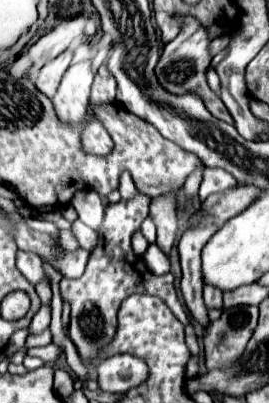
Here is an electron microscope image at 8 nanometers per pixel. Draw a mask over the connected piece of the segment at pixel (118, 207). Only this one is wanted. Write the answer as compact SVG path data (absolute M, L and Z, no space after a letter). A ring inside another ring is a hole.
M137 195L129 201L119 201L115 205L107 205L105 209L105 219L103 219L103 225L99 229L99 245L91 251L91 257L89 257L89 263L87 263L87 269L85 273L79 277L79 279L63 279L61 281L61 297L67 299L71 303L71 323L69 323L69 339L75 343L77 351L79 351L79 357L83 363L91 365L93 359L97 359L97 355L101 353L103 347L107 347L107 343L115 337L115 329L117 329L117 311L119 311L119 305L123 303L123 299L127 299L129 295L135 295L135 293L147 293L147 295L155 295L159 299L163 299L167 303L167 307L173 311L177 311L177 319L183 323L183 325L189 325L189 315L187 315L187 309L185 305L179 301L177 297L177 291L173 287L173 275L167 273L167 275L153 275L145 261L141 257L137 257L131 249L131 237L137 229L141 229L141 223L147 219L149 215L149 203L151 203L151 197L147 195Z

